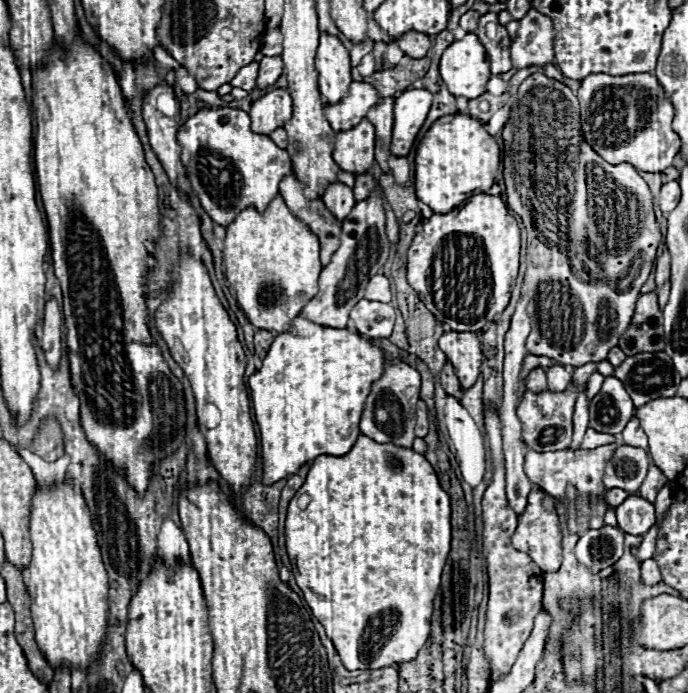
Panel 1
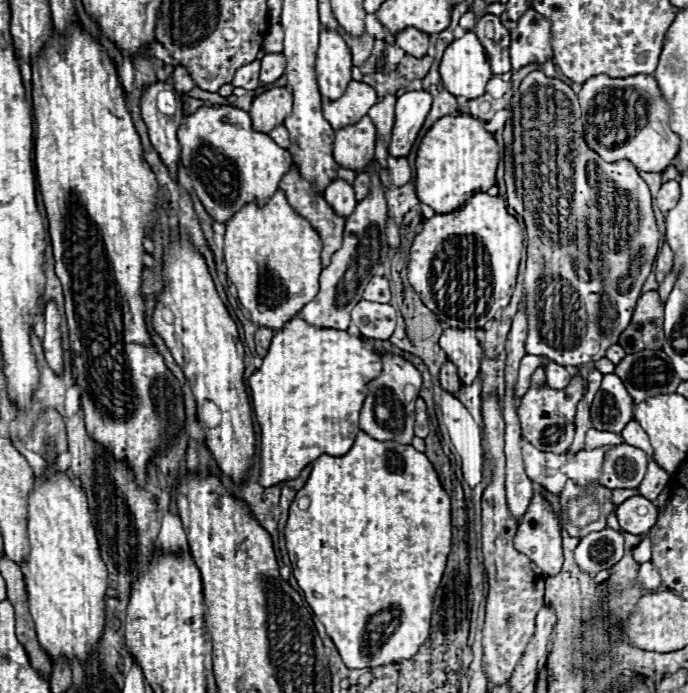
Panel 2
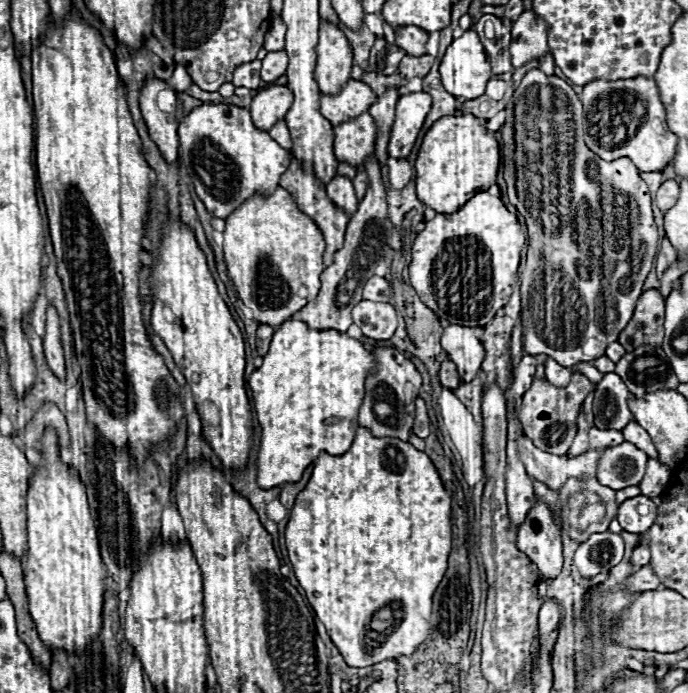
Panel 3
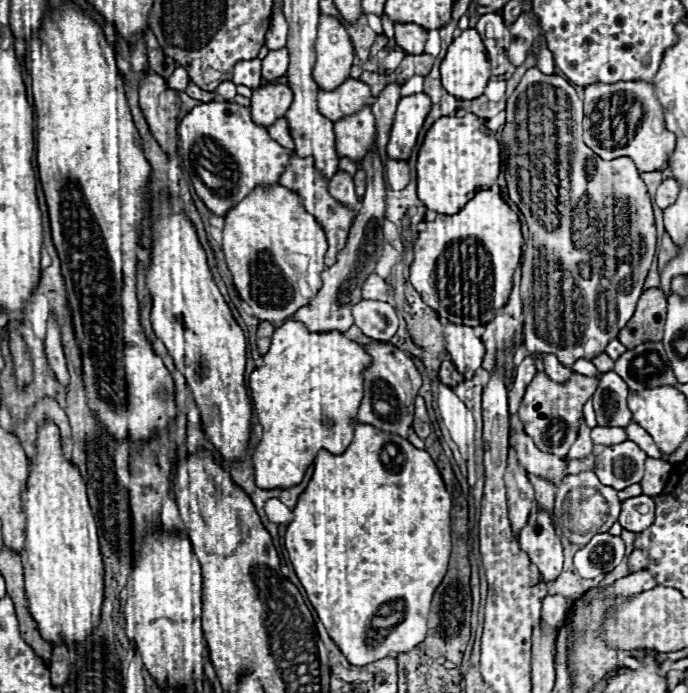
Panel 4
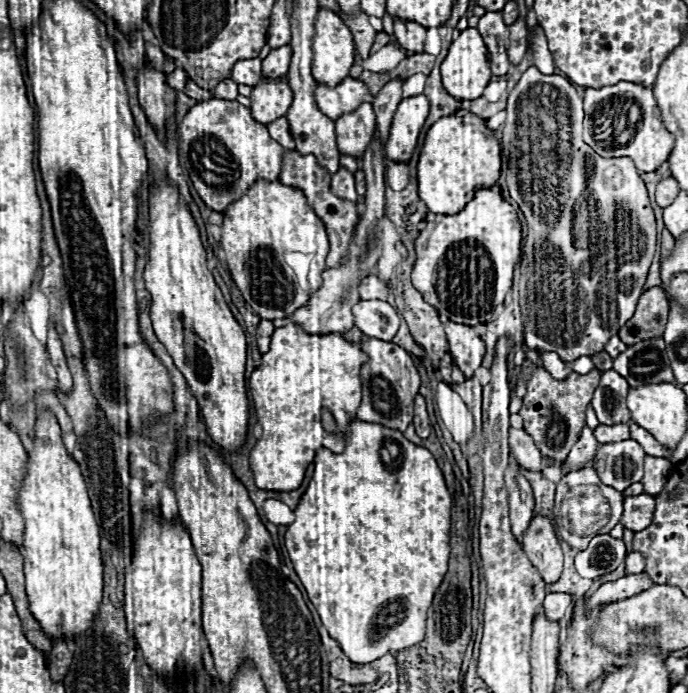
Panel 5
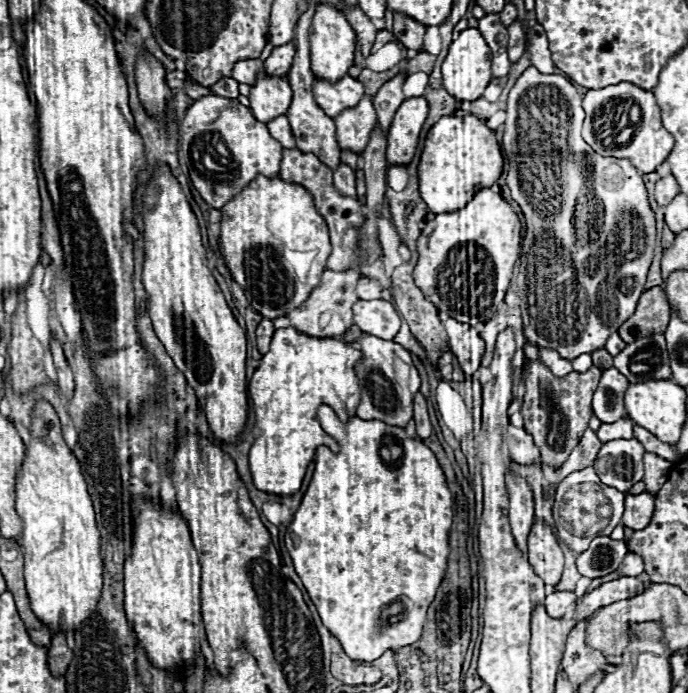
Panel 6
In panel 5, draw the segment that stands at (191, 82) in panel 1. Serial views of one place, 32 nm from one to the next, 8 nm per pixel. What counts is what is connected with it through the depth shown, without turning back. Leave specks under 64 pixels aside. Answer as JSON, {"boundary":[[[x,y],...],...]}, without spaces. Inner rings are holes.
{"boundary":[[[176,68],[176,70],[166,77],[166,82],[168,86],[174,88],[174,90],[184,90],[184,86],[186,86],[186,82],[188,82],[188,76],[186,76],[184,70]]]}

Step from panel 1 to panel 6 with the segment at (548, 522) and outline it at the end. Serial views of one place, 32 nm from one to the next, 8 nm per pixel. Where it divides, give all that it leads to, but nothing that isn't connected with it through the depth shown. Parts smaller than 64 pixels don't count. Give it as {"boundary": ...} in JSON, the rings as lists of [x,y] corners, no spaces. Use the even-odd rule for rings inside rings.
{"boundary":[[[542,518],[534,520],[526,546],[530,564],[534,566],[536,574],[546,582],[548,588],[556,586],[562,576],[564,554],[560,550],[558,538],[554,536],[554,530]]]}

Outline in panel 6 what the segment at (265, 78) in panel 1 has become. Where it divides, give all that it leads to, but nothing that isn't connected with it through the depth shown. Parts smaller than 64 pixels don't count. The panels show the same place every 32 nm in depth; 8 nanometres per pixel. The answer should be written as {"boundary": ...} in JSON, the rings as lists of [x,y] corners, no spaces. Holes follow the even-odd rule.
{"boundary":[[[284,44],[272,50],[272,54],[264,60],[264,72],[268,76],[286,76],[294,58],[294,44]]]}

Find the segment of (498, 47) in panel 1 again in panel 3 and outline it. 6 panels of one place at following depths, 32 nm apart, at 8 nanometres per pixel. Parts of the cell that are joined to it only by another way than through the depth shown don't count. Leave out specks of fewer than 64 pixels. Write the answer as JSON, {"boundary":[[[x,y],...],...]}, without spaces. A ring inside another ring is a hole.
{"boundary":[[[484,14],[474,30],[478,32],[478,38],[482,40],[486,54],[490,58],[492,64],[492,72],[494,74],[504,74],[512,70],[510,64],[510,54],[508,54],[508,46],[510,46],[510,30],[502,24],[500,18],[496,18],[494,14]]]}

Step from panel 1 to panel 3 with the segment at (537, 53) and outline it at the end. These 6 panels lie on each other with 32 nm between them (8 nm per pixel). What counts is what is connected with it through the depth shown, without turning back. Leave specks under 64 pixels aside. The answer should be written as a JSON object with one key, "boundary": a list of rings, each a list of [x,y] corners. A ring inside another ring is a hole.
{"boundary":[[[526,10],[512,26],[512,66],[520,68],[530,60],[542,60],[548,52],[550,46],[546,22],[534,10]]]}

